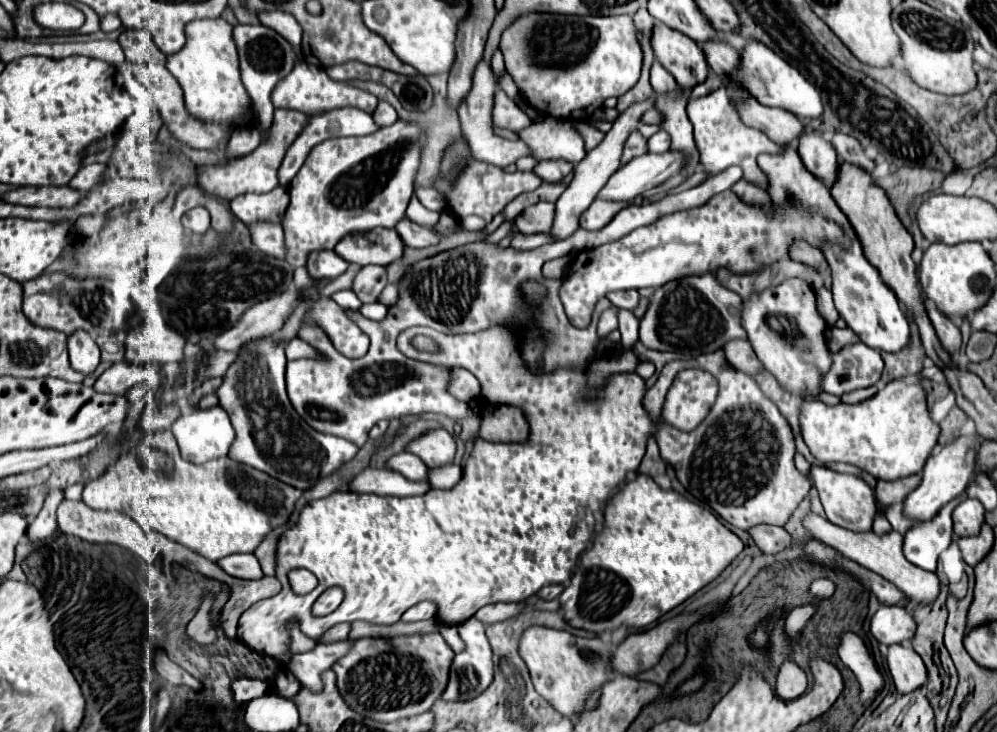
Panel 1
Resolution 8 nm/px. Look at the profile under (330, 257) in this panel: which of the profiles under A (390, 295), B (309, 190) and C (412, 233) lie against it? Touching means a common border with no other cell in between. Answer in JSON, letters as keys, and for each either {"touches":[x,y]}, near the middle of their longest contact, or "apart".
{"A":"apart","B":{"touches":[315,251]},"C":"apart"}

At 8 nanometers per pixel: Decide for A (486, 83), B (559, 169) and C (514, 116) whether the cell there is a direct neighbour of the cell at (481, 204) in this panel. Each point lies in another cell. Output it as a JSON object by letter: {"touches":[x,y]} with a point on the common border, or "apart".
{"A":{"touches":[489,163]},"B":{"touches":[537,176]},"C":"apart"}

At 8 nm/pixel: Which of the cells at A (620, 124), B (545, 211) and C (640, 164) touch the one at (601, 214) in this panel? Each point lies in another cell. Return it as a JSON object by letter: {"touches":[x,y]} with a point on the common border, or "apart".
{"A":{"touches":[584,210]},"B":"apart","C":{"touches":[612,200]}}

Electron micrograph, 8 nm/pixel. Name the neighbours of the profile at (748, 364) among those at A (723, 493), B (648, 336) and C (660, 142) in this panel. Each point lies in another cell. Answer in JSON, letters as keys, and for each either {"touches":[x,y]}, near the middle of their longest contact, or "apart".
{"A":{"touches":[734,366]},"B":{"touches":[732,340]},"C":"apart"}

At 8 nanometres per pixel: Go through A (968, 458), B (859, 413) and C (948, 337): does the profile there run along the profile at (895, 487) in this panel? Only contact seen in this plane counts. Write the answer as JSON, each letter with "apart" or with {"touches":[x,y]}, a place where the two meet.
{"A":{"touches":[913,489]},"B":{"touches":[898,478]},"C":"apart"}

